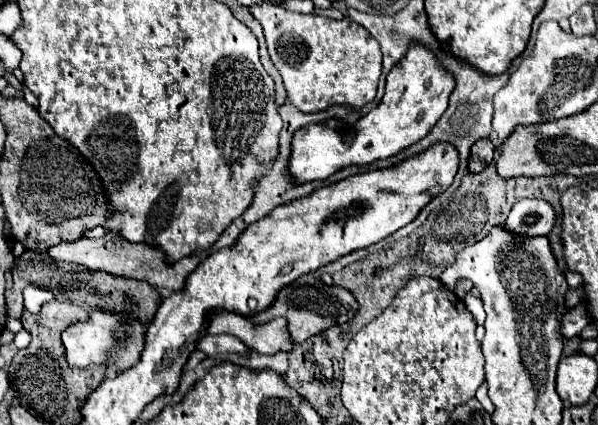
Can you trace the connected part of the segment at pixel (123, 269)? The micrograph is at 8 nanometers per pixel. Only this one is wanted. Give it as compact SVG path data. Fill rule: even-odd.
M105 235L101 239L95 239L95 241L89 241L89 239L77 239L73 243L59 243L55 247L49 249L49 255L55 259L55 261L67 261L67 263L79 263L79 265L85 265L87 269L91 271L107 271L111 275L119 275L119 277L131 277L131 279L141 279L141 281L147 281L151 283L153 287L161 289L161 293L167 297L171 295L173 291L179 291L183 285L185 285L185 279L187 275L199 265L199 257L197 255L189 255L185 259L181 259L179 263L173 263L173 265L167 265L163 263L163 253L157 251L155 247L151 245L145 245L145 243L129 243L129 241L123 241L115 235Z

